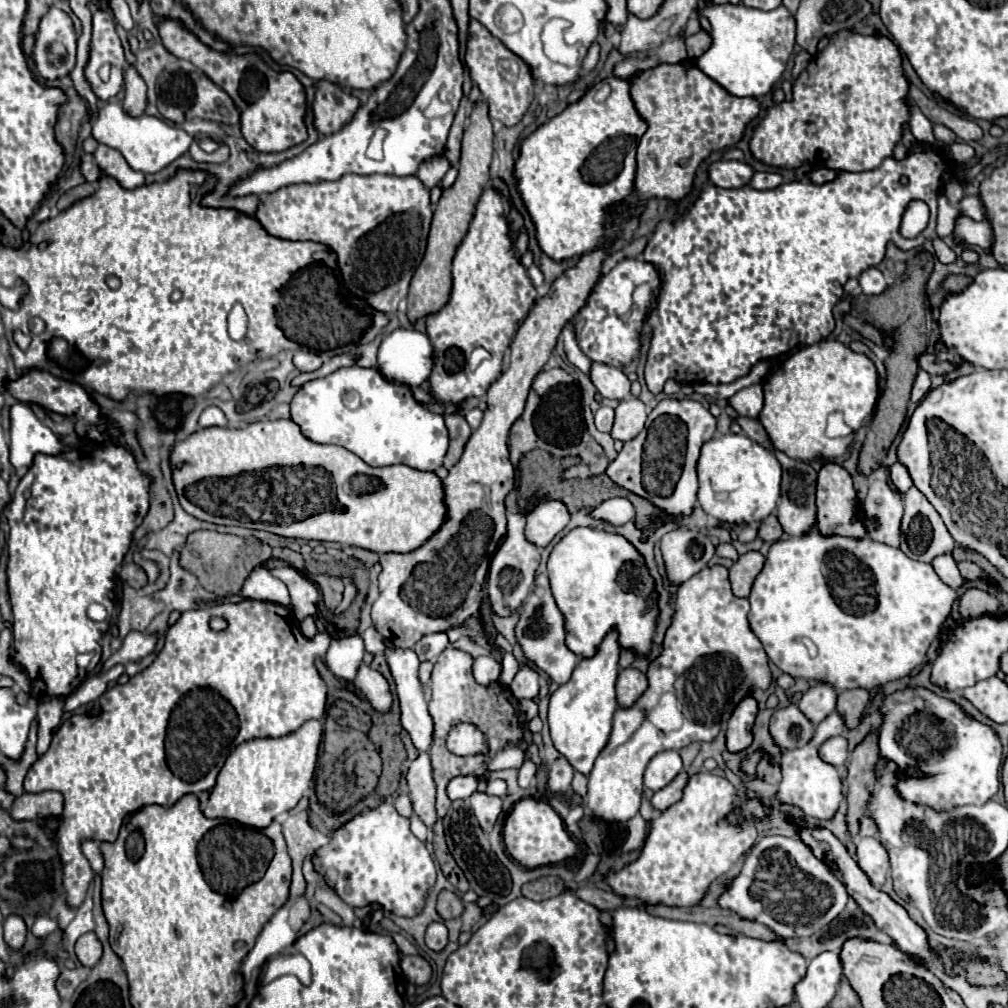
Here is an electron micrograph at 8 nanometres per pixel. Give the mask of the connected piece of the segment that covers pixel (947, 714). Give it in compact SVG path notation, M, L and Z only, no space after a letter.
M924 688L894 692L884 700L882 712L880 762L894 760L900 770L918 766L926 774L924 778L898 778L898 790L904 800L946 810L948 804L982 806L998 792L1002 744L992 728L972 720L954 702Z

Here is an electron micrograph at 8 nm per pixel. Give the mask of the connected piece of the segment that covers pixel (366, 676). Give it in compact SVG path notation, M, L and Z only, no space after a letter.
M364 662L358 668L356 680L354 680L356 688L360 688L364 692L364 696L368 698L368 702L378 710L378 712L388 712L392 706L392 694L390 694L390 686L386 682L386 678L372 670L370 666L366 666Z

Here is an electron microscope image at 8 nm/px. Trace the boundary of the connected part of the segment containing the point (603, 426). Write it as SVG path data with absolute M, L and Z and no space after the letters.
M600 406L598 412L594 414L596 420L596 428L600 432L610 432L612 430L612 422L614 422L614 410L608 406Z

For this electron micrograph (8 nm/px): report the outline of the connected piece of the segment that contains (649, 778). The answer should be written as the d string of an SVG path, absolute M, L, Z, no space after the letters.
M676 750L660 752L650 760L644 772L644 786L652 792L658 792L660 788L668 786L682 770L684 770L682 758Z

